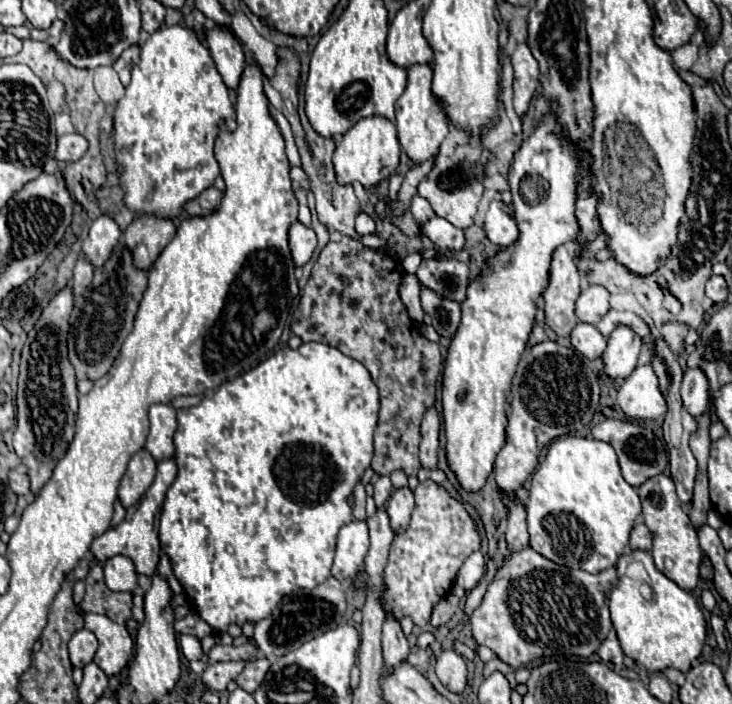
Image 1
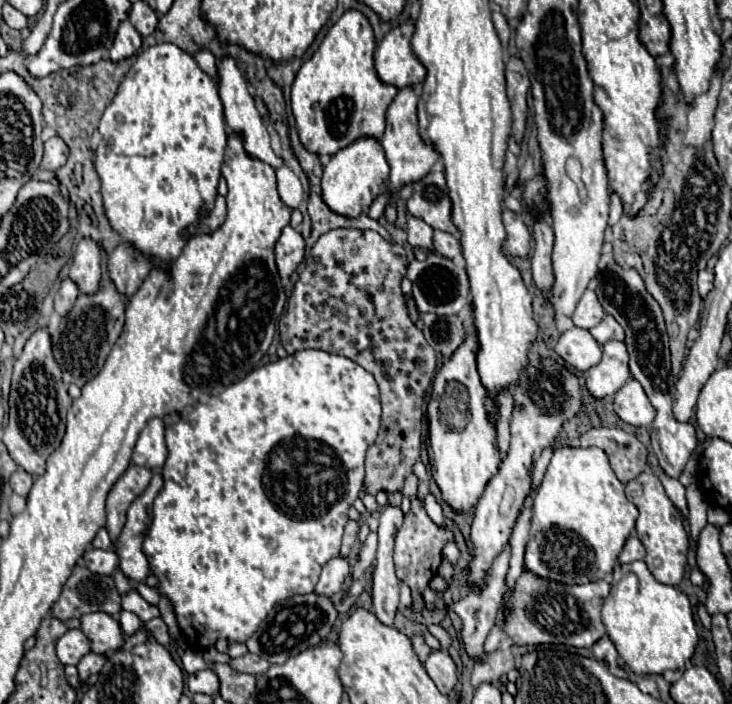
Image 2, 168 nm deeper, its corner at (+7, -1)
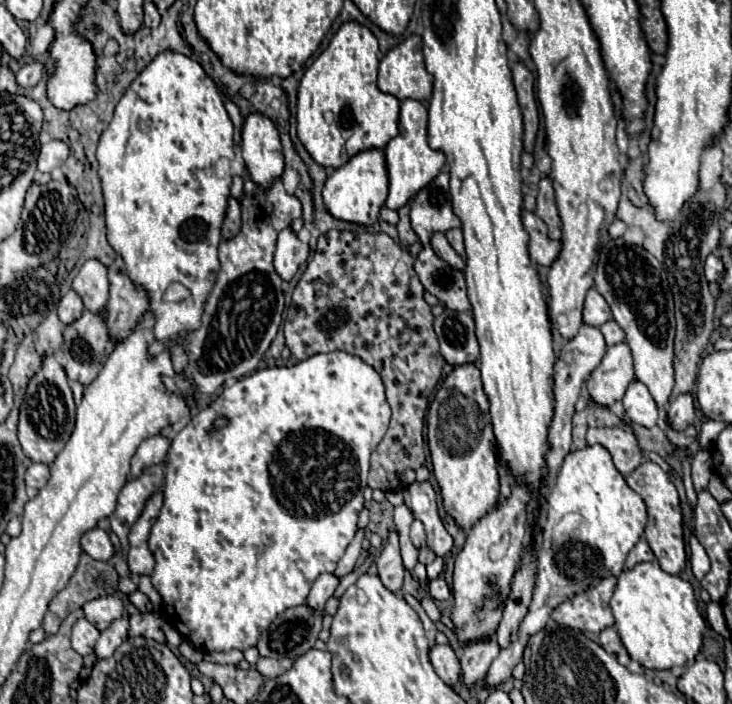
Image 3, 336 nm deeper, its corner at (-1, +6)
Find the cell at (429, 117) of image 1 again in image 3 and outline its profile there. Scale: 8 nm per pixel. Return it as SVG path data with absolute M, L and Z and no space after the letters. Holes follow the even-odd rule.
M405 99L401 103L399 135L385 147L385 161L389 175L389 197L385 205L395 211L411 201L419 189L427 187L439 175L441 167L445 165L445 155L441 151L433 151L427 145L427 107L421 101Z

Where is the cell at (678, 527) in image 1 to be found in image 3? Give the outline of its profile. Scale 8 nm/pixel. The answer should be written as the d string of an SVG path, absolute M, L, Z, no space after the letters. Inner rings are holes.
M643 461L631 475L625 477L627 485L639 493L647 505L649 513L649 523L645 529L647 543L651 551L655 553L657 563L665 573L677 575L685 567L685 543L683 543L683 525L681 525L681 505L679 505L679 495L675 485L671 483L669 475L655 463Z

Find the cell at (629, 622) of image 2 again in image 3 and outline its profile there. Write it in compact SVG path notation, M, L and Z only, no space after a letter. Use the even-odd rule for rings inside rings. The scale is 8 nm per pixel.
M639 563L619 575L615 595L611 599L615 627L621 635L631 659L647 669L671 669L695 661L707 630L691 583L679 575L665 573L657 563Z

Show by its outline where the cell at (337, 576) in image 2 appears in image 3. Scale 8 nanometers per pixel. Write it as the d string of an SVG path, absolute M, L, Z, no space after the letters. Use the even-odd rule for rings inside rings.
M323 573L311 587L311 593L307 597L307 605L311 605L311 609L323 609L325 601L333 595L333 591L339 585L339 577L335 577L333 573Z

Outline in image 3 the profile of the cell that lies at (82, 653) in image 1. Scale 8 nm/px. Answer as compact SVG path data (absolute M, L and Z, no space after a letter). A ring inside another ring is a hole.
M79 619L73 625L73 635L71 635L71 645L77 653L81 655L89 655L95 649L95 643L99 639L99 631L95 629L95 625L91 625L87 619Z

